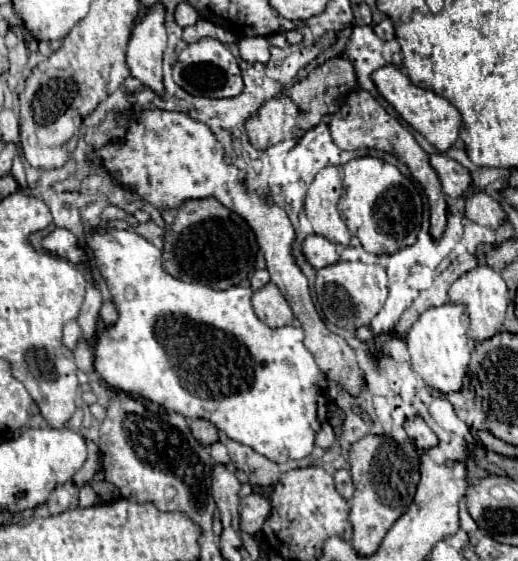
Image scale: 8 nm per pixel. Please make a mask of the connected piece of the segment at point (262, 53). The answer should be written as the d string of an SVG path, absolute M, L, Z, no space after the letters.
M258 36L258 38L240 38L238 42L238 48L240 48L240 56L242 60L254 64L254 62L260 62L260 64L266 64L270 60L270 44L264 36Z

